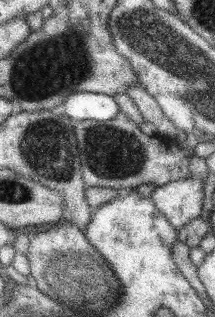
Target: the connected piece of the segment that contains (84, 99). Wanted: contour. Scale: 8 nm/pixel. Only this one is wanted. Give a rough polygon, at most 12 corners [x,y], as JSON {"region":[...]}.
{"region":[[74,92],[62,102],[73,122],[106,123],[119,108],[111,96]]}

